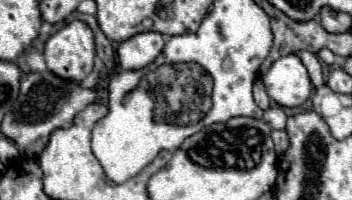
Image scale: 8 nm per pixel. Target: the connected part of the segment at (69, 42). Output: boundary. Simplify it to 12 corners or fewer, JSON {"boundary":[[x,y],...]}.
{"boundary":[[71,21],[45,43],[47,69],[83,81],[93,31]]}

